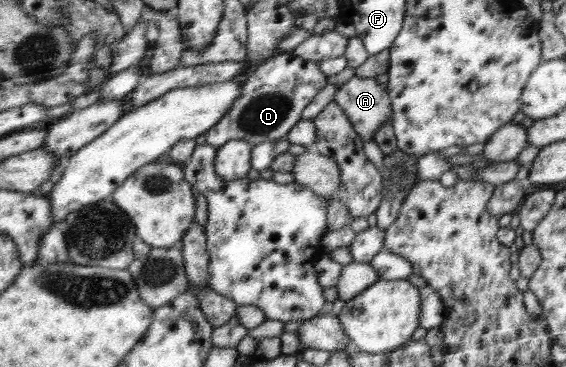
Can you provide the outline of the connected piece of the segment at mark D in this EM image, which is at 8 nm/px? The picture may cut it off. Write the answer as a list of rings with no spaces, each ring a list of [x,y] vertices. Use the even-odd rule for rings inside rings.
[[[293,51],[277,53],[273,58],[267,58],[261,63],[254,64],[245,73],[245,82],[243,83],[245,93],[241,98],[235,99],[229,113],[217,125],[211,127],[210,131],[206,132],[206,143],[218,148],[225,146],[232,139],[245,139],[253,145],[259,145],[266,141],[275,141],[285,137],[299,121],[302,121],[303,107],[310,105],[311,101],[325,89],[327,85],[325,74],[326,72],[321,73],[317,69],[317,62],[296,56]]]

